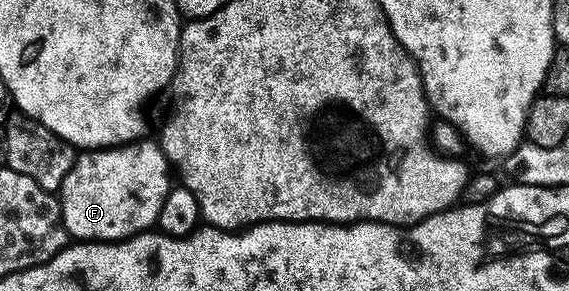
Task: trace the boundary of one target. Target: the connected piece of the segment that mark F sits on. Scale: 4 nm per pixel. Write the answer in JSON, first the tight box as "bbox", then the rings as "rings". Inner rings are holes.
{"bbox":[58,140,170,242],"rings":[[[137,140],[122,146],[106,146],[77,153],[58,191],[60,215],[73,239],[82,242],[121,242],[124,238],[151,231],[159,223],[162,204],[170,189],[170,167],[159,141],[148,141]]]}

